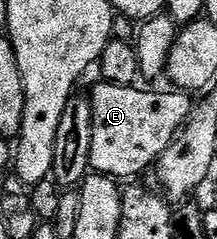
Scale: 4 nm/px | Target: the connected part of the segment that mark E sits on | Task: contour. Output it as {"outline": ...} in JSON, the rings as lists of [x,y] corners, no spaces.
{"outline":[[[98,82],[94,89],[88,92],[92,106],[92,146],[90,147],[90,167],[95,173],[103,176],[123,178],[122,176],[138,176],[145,168],[153,169],[158,163],[158,157],[168,150],[186,121],[190,119],[192,100],[182,92],[145,92],[142,86],[129,84],[107,84]]]}

